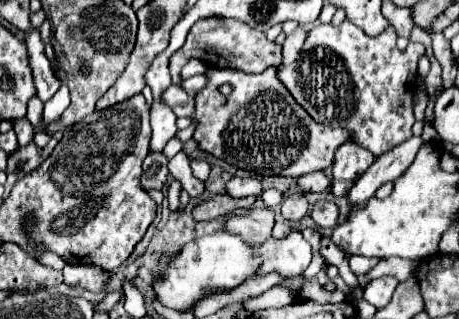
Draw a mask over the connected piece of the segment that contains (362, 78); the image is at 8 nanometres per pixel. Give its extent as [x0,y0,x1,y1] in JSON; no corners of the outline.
[279,20,425,156]

